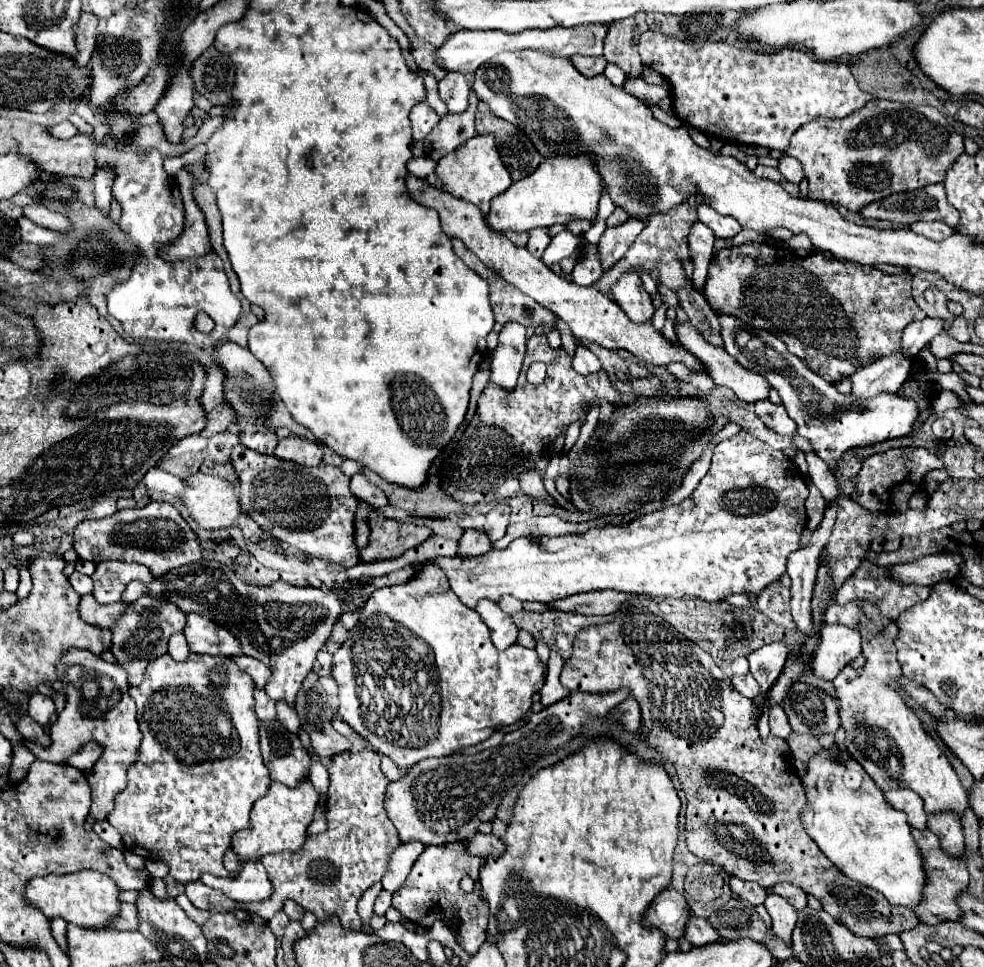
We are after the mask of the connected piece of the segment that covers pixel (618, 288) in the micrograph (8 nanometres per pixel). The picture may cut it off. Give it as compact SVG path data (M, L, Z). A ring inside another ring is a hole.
M635 272L623 274L611 288L611 296L623 308L623 312L631 316L631 320L643 324L653 318L655 306L651 302L651 296L645 292L639 274Z

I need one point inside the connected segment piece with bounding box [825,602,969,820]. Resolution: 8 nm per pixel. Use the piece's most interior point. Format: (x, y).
(883, 733)

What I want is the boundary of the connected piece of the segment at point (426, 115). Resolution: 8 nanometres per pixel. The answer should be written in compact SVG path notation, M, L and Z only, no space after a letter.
M427 102L415 104L413 110L411 110L411 114L409 114L409 118L411 118L413 138L415 138L415 140L423 140L423 138L431 132L431 128L439 122L437 112L435 112Z

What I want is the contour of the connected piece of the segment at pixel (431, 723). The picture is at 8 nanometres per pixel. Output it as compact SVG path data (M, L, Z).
M423 562L419 566L419 572L415 574L413 580L409 580L407 584L401 586L389 586L389 588L381 588L377 592L373 592L367 600L367 604L363 606L363 610L359 612L359 624L349 632L349 640L333 654L333 668L331 668L331 678L337 682L339 686L339 706L337 712L341 716L343 722L347 722L357 734L361 734L379 754L389 756L401 770L407 770L409 766L417 764L419 760L431 758L431 756L451 756L461 748L469 748L469 746L477 746L479 742L487 740L489 736L493 736L497 730L485 730L485 728L503 728L509 724L519 722L533 704L533 694L537 694L543 688L545 682L545 674L547 674L547 666L541 662L537 650L529 650L521 644L513 644L509 646L509 650L497 650L489 638L489 628L483 624L483 620L479 618L479 614L475 610L463 608L463 604L459 604L459 600L455 600L455 594L449 590L449 584L441 572L441 568L437 568L435 562Z

